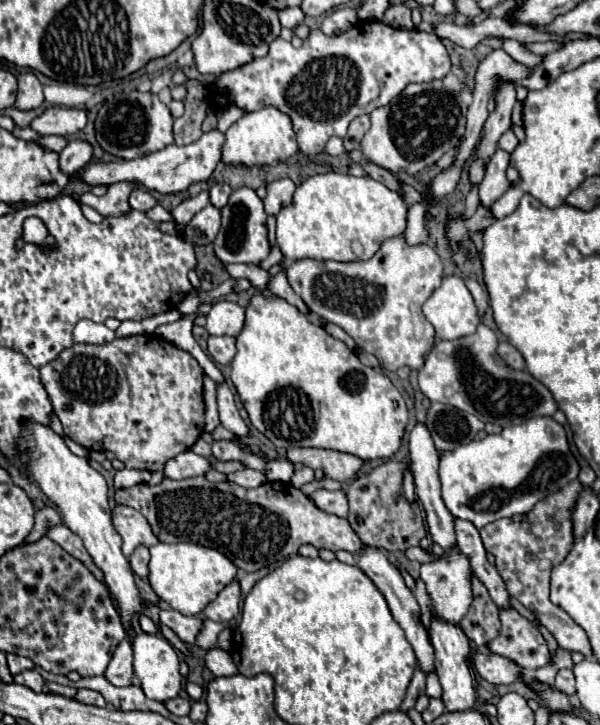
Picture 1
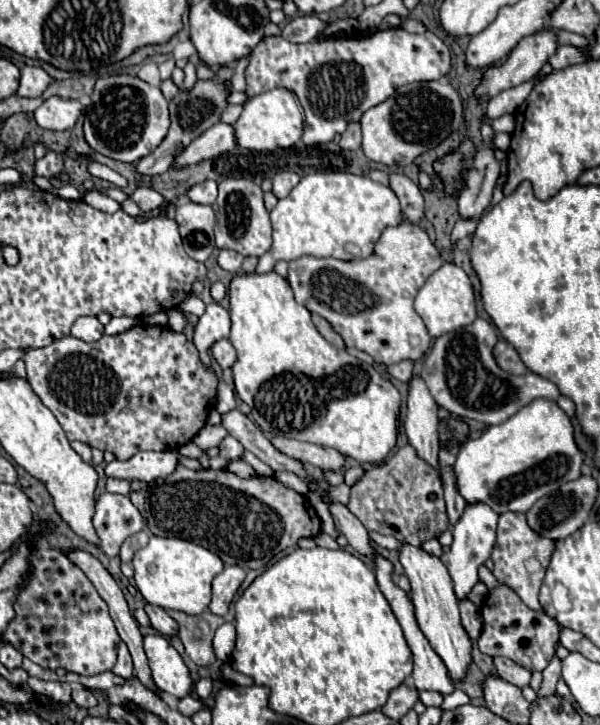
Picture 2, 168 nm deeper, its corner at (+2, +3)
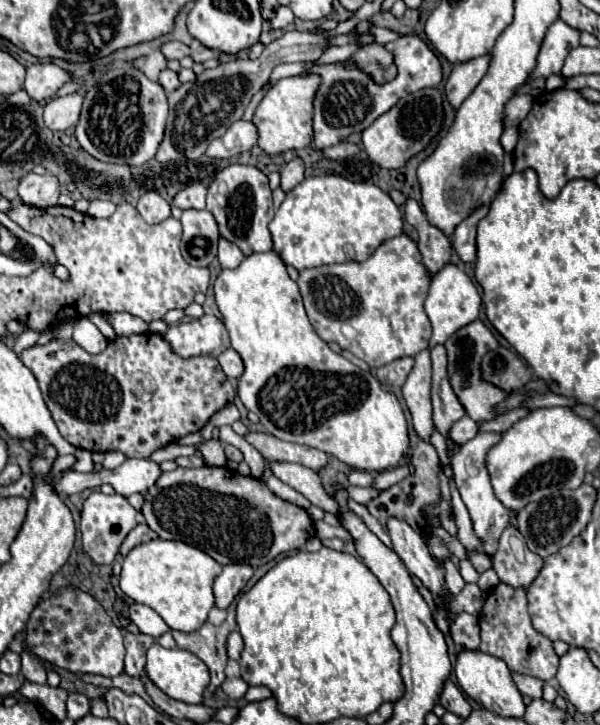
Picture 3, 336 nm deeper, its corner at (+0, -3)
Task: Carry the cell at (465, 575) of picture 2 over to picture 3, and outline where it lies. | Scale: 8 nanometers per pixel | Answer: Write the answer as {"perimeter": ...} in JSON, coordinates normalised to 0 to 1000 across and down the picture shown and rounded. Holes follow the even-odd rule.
{"perimeter":[[[797,594],[797,600],[790,606],[773,611],[773,617],[767,617],[753,628],[753,650],[757,650],[757,658],[760,658],[760,669],[767,674],[770,691],[777,694],[777,699],[783,705],[787,724],[790,724],[790,738],[800,743],[803,757],[810,763],[817,763],[817,766],[830,754],[830,738],[850,721],[850,708],[843,705],[837,691],[823,683],[823,674],[820,674],[820,666],[817,666],[817,655],[813,655],[813,647],[810,647],[810,625],[813,625],[817,617],[823,617],[833,608],[833,603],[837,603],[837,597]]]}

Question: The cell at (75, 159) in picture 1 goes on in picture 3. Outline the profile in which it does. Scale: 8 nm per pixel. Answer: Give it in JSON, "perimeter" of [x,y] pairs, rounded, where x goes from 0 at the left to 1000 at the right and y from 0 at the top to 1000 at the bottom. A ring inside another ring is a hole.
{"perimeter":[[[47,239],[30,252],[30,272],[40,283],[77,288],[90,286],[100,269],[100,252],[93,252],[90,241],[60,241]]]}

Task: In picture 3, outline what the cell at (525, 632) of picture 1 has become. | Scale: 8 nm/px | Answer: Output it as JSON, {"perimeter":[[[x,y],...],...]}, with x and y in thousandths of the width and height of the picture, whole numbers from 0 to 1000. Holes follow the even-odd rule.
{"perimeter":[[[833,804],[827,812],[820,812],[810,821],[810,832],[800,846],[800,868],[803,868],[800,898],[843,912],[850,926],[860,926],[870,931],[887,931],[903,939],[923,937],[927,920],[930,920],[930,903],[920,895],[920,884],[913,879],[900,876],[887,865],[873,812],[857,812],[843,804]]]}

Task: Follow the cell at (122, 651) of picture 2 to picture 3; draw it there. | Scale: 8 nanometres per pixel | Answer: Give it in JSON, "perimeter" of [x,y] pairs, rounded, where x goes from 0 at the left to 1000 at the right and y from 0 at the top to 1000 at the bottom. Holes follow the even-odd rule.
{"perimeter":[[[210,873],[207,876],[207,892],[210,892],[210,928],[213,931],[223,931],[223,934],[233,934],[240,928],[240,917],[243,917],[243,898],[250,895],[250,890],[257,887],[260,881],[250,879],[250,876],[240,876],[240,873],[230,873],[230,876],[220,876],[220,873]]]}

